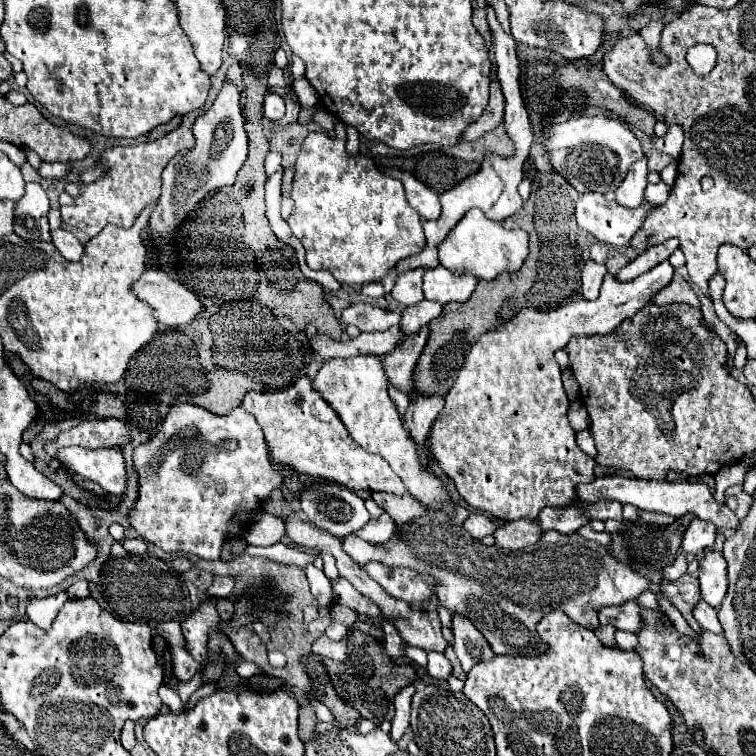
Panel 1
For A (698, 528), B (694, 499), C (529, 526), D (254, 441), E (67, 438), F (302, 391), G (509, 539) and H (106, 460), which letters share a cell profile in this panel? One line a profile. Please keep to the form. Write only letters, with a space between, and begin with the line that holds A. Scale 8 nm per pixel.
A
B
C G
D
E
F
H

